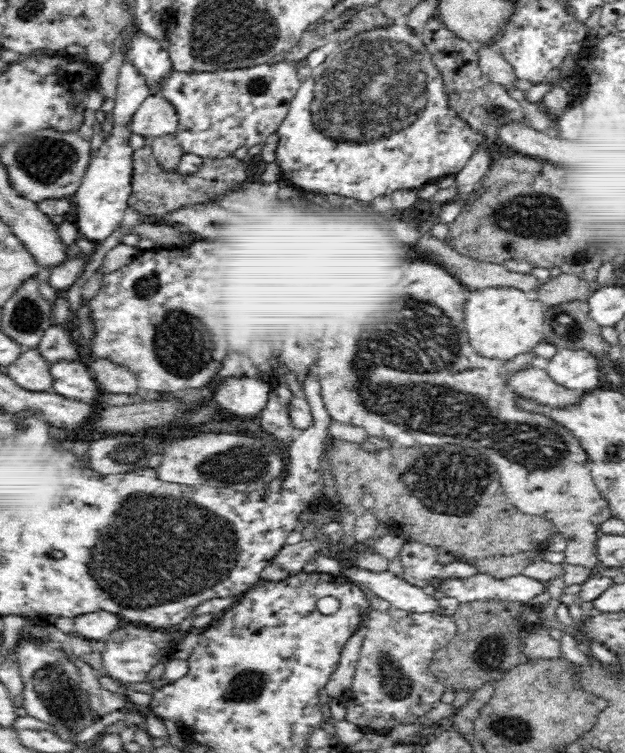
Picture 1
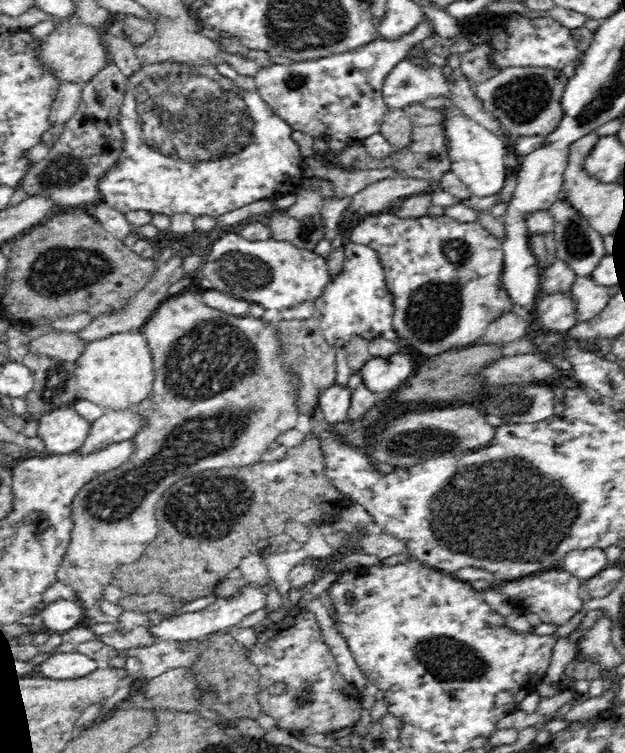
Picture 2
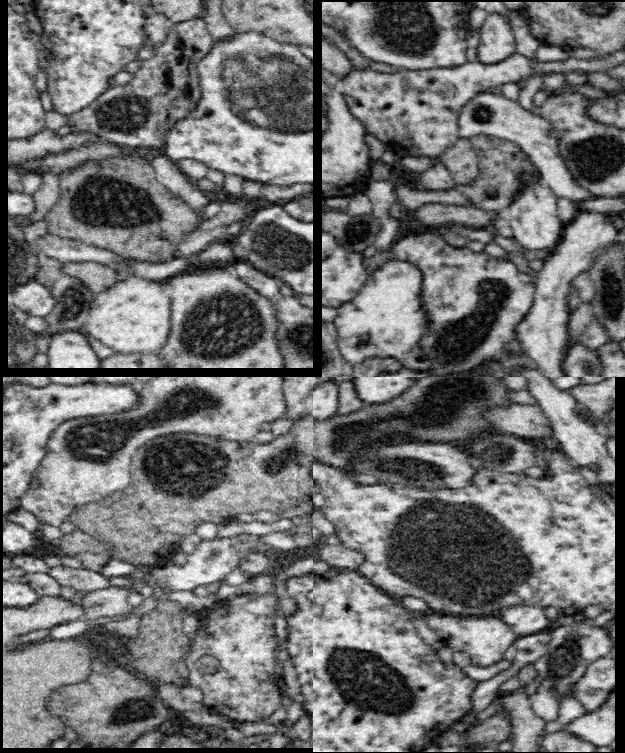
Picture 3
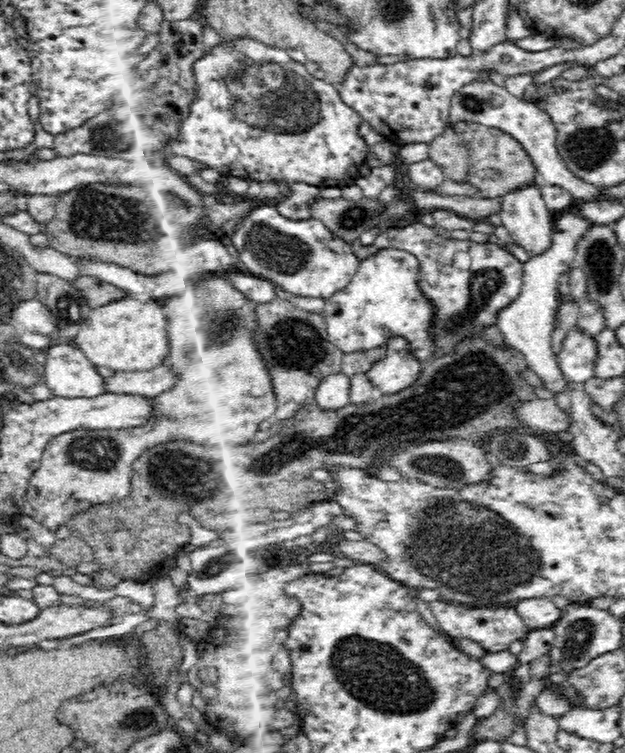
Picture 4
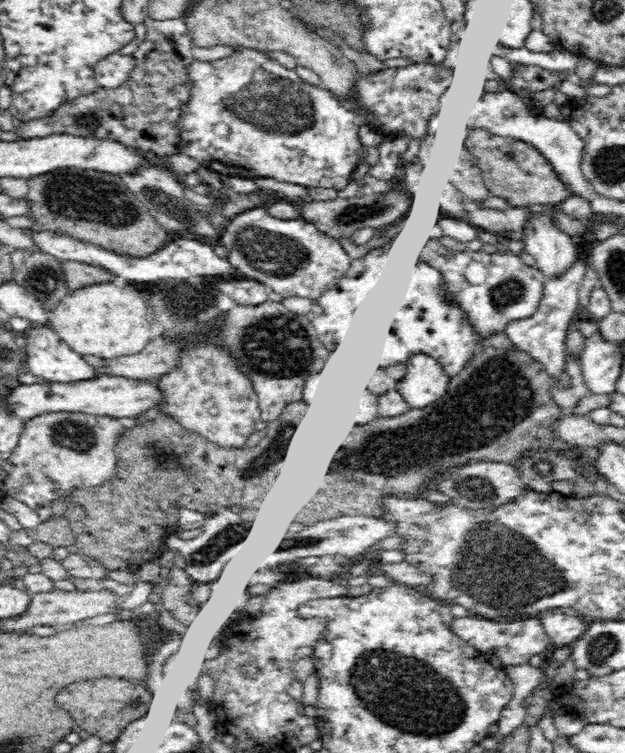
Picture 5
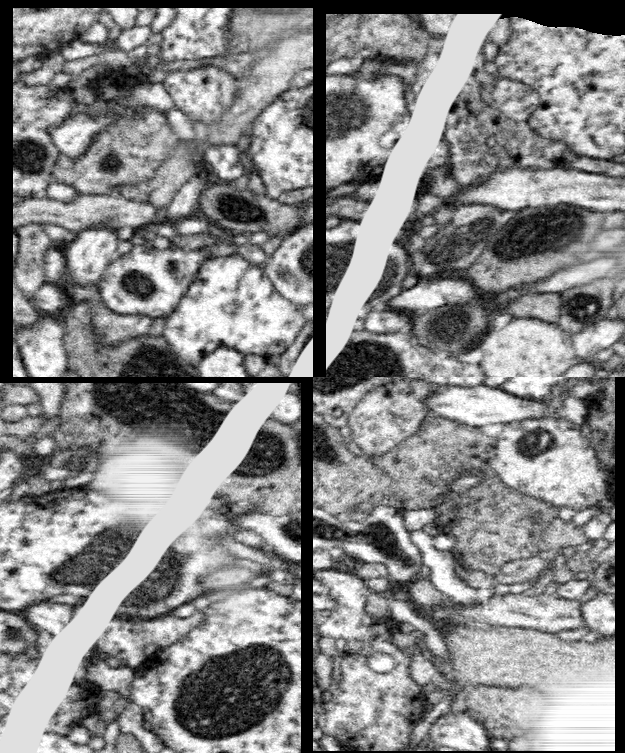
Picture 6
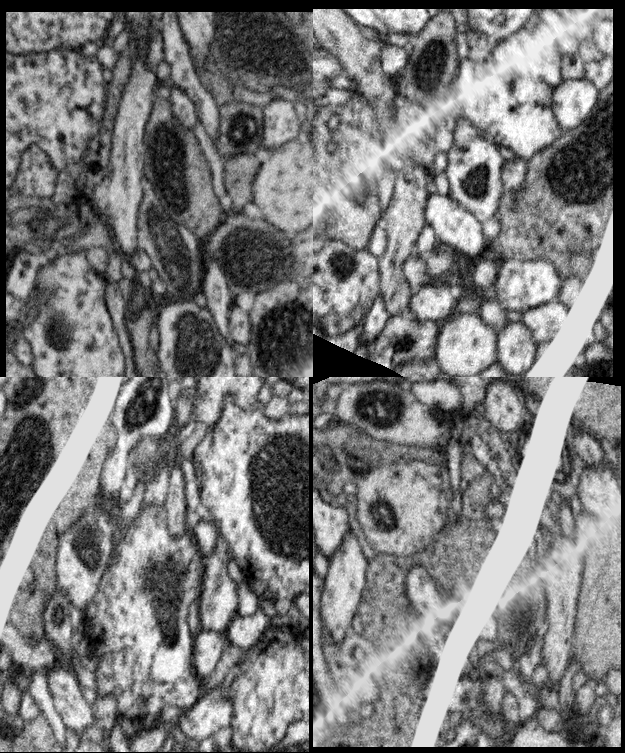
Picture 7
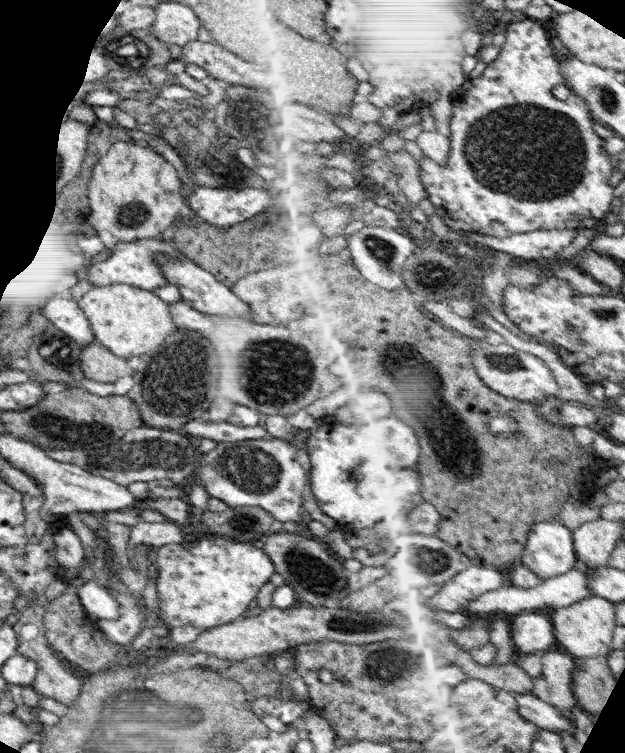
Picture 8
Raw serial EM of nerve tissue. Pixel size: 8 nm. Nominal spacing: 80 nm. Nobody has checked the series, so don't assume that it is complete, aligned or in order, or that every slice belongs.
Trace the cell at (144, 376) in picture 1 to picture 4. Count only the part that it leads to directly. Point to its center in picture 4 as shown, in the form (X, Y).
(467, 301)

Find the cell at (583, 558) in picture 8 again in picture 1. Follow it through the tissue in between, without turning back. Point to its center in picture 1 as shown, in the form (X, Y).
(29, 371)

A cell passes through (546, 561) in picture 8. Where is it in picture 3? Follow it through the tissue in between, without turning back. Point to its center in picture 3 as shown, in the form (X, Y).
(584, 367)

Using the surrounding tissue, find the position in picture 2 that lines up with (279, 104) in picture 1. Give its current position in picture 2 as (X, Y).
(278, 104)

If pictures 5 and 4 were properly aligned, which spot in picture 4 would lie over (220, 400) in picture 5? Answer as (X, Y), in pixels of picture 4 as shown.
(226, 398)

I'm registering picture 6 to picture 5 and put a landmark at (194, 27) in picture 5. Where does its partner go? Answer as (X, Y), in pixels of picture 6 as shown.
(415, 39)

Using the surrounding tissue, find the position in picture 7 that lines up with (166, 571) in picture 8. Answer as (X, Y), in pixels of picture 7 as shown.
(77, 318)

